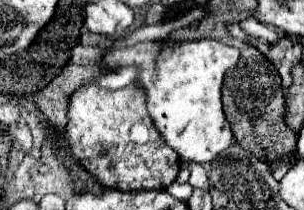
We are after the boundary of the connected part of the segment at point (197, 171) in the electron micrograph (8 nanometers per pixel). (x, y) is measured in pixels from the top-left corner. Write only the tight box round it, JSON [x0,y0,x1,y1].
[184,163,210,193]

